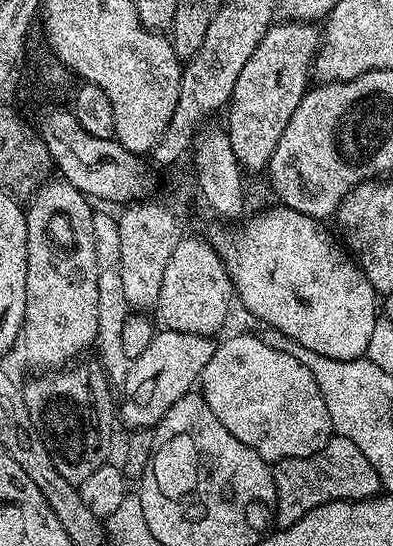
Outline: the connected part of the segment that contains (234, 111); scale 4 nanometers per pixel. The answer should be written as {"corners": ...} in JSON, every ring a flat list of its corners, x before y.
{"corners":[[278,20,270,25,267,35,259,39,259,47,255,47,239,79,235,79,227,106,227,132,231,151,235,151,242,170,249,172,250,169,253,173,268,170,271,155,275,155,275,147,279,147,279,138,310,88,309,77,322,36,322,30,314,22]]}

